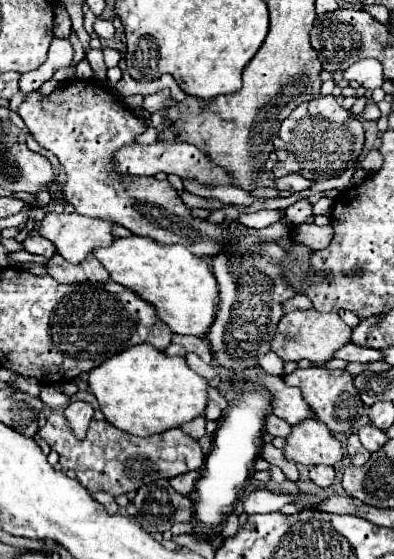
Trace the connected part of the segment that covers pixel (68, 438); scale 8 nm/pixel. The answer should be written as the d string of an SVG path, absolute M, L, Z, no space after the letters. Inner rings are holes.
M51 413L47 417L47 425L39 429L39 435L51 445L53 451L59 453L59 463L65 471L75 471L77 481L87 491L105 491L113 497L139 489L143 483L157 479L171 479L189 471L199 471L203 467L203 453L195 439L183 433L179 427L169 429L159 435L137 437L129 435L109 421L91 421L87 437L79 441L69 429L67 421L59 413Z

